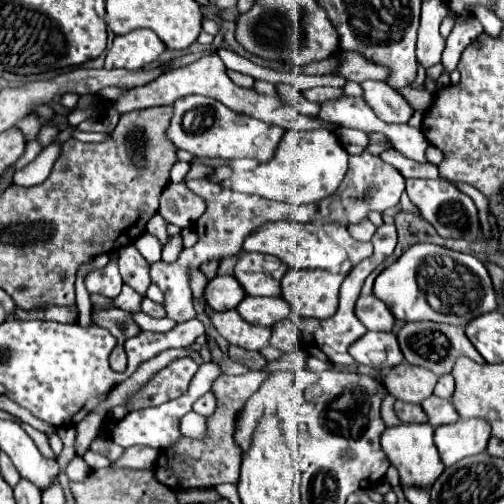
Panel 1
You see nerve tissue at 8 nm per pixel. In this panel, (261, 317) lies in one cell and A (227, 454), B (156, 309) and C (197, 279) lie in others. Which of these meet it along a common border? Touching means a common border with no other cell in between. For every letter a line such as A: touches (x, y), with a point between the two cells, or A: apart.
A: apart
B: apart
C: apart

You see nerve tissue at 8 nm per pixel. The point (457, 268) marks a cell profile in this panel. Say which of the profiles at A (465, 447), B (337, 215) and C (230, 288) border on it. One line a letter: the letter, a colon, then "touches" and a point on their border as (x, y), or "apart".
A: apart
B: apart
C: apart

